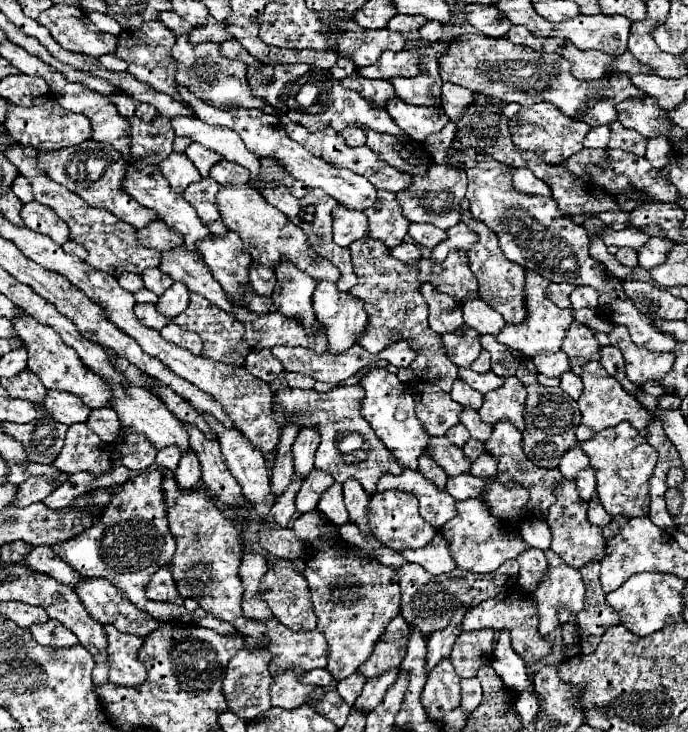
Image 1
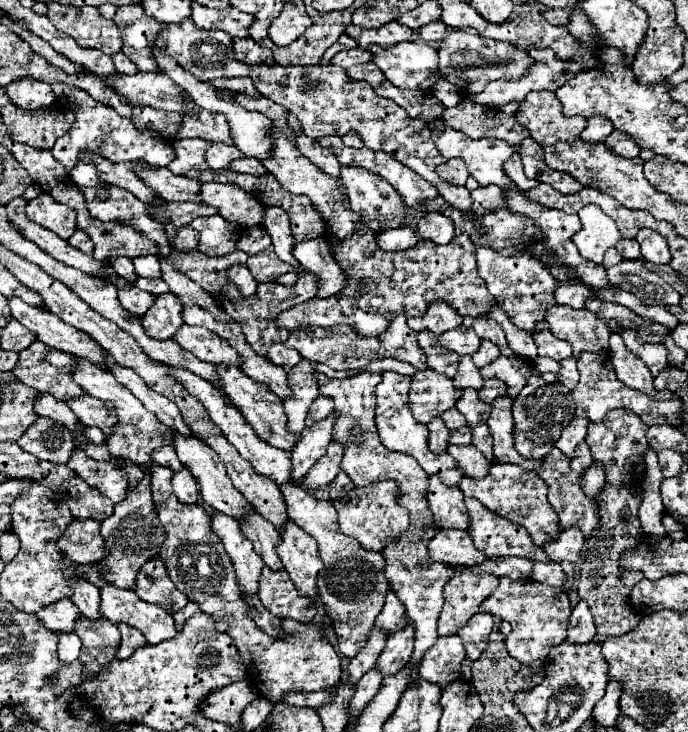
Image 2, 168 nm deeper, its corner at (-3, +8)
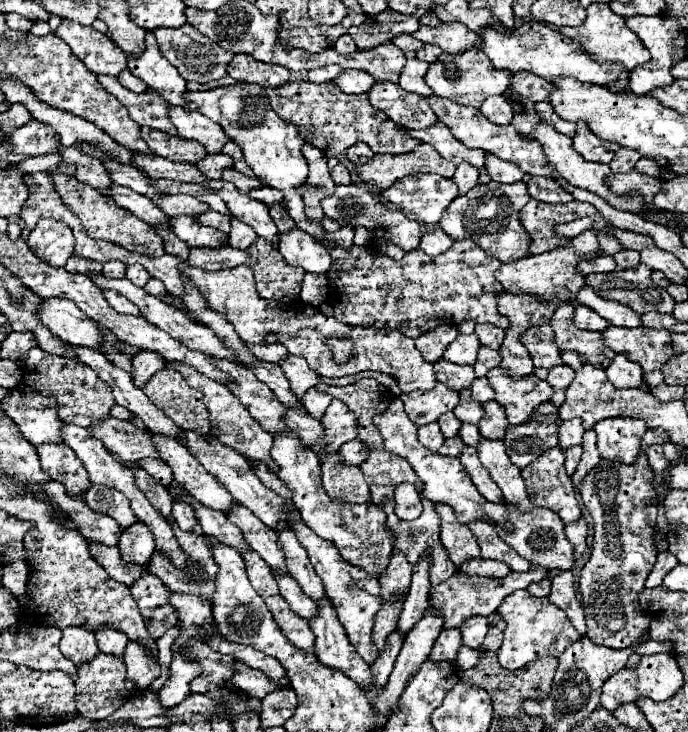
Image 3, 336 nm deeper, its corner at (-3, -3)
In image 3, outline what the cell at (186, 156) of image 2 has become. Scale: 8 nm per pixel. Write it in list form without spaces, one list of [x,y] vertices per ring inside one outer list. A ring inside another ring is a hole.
[[[207,154],[203,160],[199,160],[199,164],[195,164],[203,176],[207,178],[213,178],[213,180],[219,180],[221,178],[221,170],[225,168],[231,168],[233,166],[233,160],[227,156],[227,154]]]

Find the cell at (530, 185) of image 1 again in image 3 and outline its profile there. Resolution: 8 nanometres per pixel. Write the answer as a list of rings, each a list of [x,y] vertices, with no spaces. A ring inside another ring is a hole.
[[[487,154],[487,172],[491,176],[491,180],[501,182],[501,184],[513,184],[513,182],[521,182],[525,172],[517,166],[517,164],[509,164],[507,160],[499,160],[493,154]]]

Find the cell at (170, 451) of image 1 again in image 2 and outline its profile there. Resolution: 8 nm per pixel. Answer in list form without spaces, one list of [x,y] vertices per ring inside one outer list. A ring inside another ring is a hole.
[[[167,445],[167,447],[159,447],[159,449],[155,449],[153,455],[151,455],[151,459],[153,459],[155,463],[163,465],[163,467],[169,467],[169,469],[175,471],[175,473],[183,469],[183,465],[181,465],[181,461],[179,461],[175,449],[169,447],[169,445]]]

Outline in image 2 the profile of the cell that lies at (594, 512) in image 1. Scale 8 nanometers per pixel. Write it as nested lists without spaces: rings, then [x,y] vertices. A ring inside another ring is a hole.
[[[593,461],[587,471],[581,475],[579,479],[581,483],[581,489],[587,493],[587,497],[595,499],[599,495],[599,489],[603,489],[605,485],[605,471],[603,471],[603,465],[599,461]]]

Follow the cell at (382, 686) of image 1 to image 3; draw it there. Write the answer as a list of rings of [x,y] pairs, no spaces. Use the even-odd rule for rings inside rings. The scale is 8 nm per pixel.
[[[423,556],[423,560],[413,568],[413,582],[403,602],[401,618],[397,622],[397,632],[401,636],[407,636],[407,632],[423,618],[423,612],[427,612],[429,608],[429,588],[431,586],[429,586],[427,570],[429,570],[427,556]]]

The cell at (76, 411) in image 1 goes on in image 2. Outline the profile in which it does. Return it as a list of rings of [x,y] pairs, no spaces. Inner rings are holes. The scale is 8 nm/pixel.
[[[91,395],[77,397],[75,401],[69,401],[69,405],[71,405],[73,413],[83,421],[85,427],[97,427],[105,433],[105,437],[109,437],[113,427],[119,423],[115,409],[107,411],[105,403]]]

